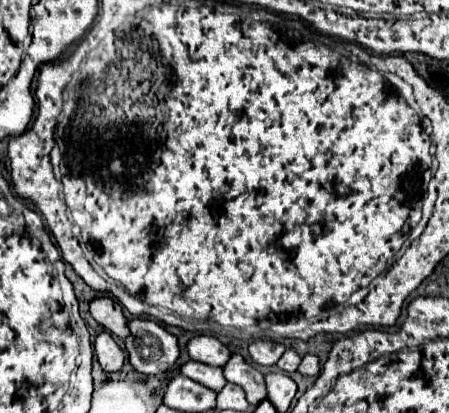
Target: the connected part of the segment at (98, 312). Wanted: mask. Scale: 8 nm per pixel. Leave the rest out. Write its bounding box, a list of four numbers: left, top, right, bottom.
[90,297,130,339]

